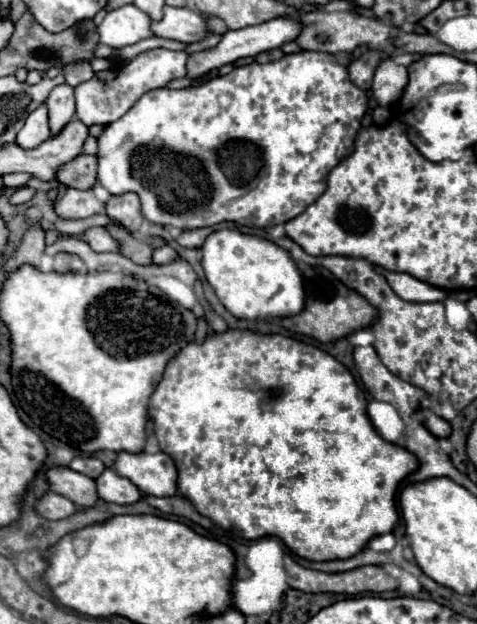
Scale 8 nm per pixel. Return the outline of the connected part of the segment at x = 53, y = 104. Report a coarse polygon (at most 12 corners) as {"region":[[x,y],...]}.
{"region":[[55,86],[47,98],[51,136],[75,116],[73,88]]}

